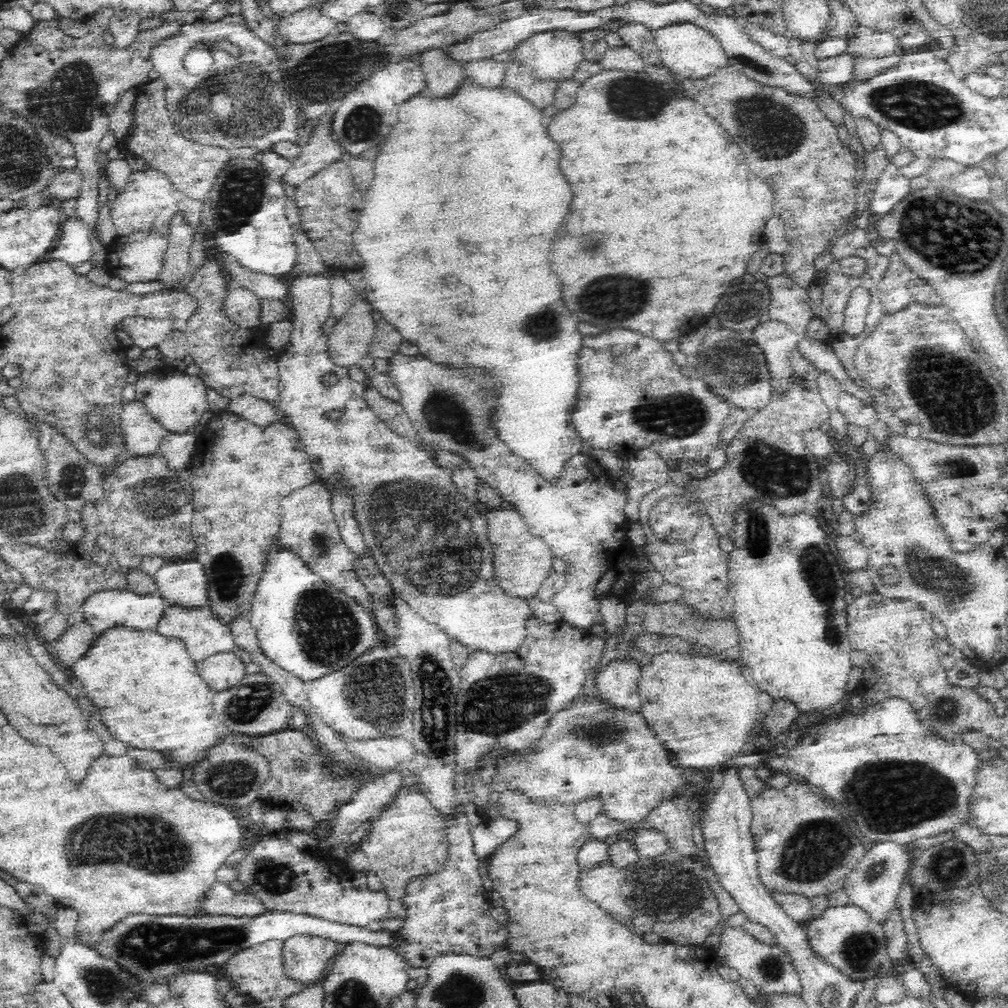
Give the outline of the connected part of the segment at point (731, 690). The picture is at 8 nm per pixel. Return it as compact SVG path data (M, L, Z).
M678 652L655 654L651 663L641 670L638 691L643 704L640 715L644 716L654 738L658 738L662 746L670 750L672 758L680 764L677 766L680 770L690 768L707 773L724 768L726 760L740 755L744 750L746 734L758 718L758 692L748 684L742 668L729 660L714 660Z

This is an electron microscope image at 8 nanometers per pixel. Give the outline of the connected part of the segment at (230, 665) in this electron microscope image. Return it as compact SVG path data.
M237 651L213 654L197 663L197 671L205 684L216 692L227 690L246 674L245 663Z

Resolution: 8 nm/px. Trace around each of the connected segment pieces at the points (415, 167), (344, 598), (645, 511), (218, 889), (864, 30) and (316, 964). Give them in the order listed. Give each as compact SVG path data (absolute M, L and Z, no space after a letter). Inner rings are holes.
M466 81L461 88L462 90L458 90L458 94L454 94L454 96L448 98L448 100L418 96L418 98L412 98L410 102L406 102L406 104L400 106L400 120L398 120L396 128L390 132L388 140L382 144L382 150L380 150L380 154L378 154L378 158L376 158L376 162L374 162L374 180L372 180L368 192L363 192L363 210L358 219L356 230L352 233L353 247L355 248L354 255L360 256L363 260L362 270L364 280L366 281L365 297L374 305L374 310L380 312L382 320L396 326L396 330L404 336L403 340L410 340L410 342L416 344L420 356L426 356L426 358L430 358L430 360L434 360L434 362L442 362L442 364L446 364L446 366L450 366L450 368L458 368L458 370L482 368L480 372L482 372L484 376L490 374L490 378L496 380L496 382L494 382L494 394L498 394L498 398L494 400L494 404L492 404L492 408L490 408L490 412L488 412L488 414L490 414L488 426L494 428L496 436L506 443L506 446L511 450L512 454L523 458L539 474L539 477L542 478L544 482L556 486L556 484L560 484L562 474L564 474L566 466L570 464L570 460L580 454L584 454L584 446L586 446L586 441L580 437L580 433L576 431L576 427L574 427L574 423L572 423L572 412L576 410L578 392L580 392L580 388L582 388L582 377L580 377L580 370L578 370L578 360L582 357L581 351L582 348L584 348L584 345L582 345L582 334L578 331L578 324L580 324L580 322L566 310L566 306L564 306L564 302L562 302L562 296L560 296L560 294L562 294L562 284L560 284L558 276L552 274L550 264L548 264L550 244L552 244L552 240L556 238L556 230L558 230L558 226L562 224L562 220L564 220L564 216L566 216L566 212L568 212L568 206L570 206L570 202L572 202L572 194L570 194L570 186L568 186L566 180L562 178L560 170L554 166L554 142L550 142L550 138L548 138L548 134L546 134L546 126L544 126L542 114L540 114L538 109L514 93L504 93L502 88L482 90L482 88L478 88L478 86L469 81Z
M276 546L273 547L272 552L268 554L262 576L257 585L256 593L254 594L250 615L250 625L254 628L254 631L256 631L258 641L260 641L260 647L264 649L264 653L268 653L268 658L272 657L283 669L298 676L298 678L301 678L307 682L307 684L314 679L324 676L324 674L331 670L338 670L338 668L350 664L359 654L365 653L377 645L380 639L378 627L371 612L368 612L368 610L354 598L347 596L340 588L334 588L332 584L320 577L319 574L314 572L313 568L311 568L297 552L291 550L290 547Z
M656 490L645 494L639 502L639 521L646 536L645 551L651 566L662 572L666 582L682 584L686 588L683 601L694 603L705 616L730 616L733 614L734 600L728 589L728 554L718 547L719 536L708 520L700 526L698 534L688 544L666 544L660 541L648 526L650 506L656 504Z
M216 882L204 908L212 915L258 916L268 911L260 895L241 888Z
M858 27L848 36L843 37L846 43L845 53L853 60L858 58L882 58L899 53L900 41L888 31L874 27Z
M298 931L283 941L284 974L301 984L320 981L330 957L337 954L341 943L318 933Z

